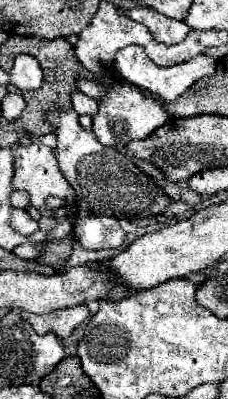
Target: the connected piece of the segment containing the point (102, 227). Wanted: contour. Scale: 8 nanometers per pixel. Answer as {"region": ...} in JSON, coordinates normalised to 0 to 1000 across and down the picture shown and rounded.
{"region":[[[461,539],[338,544],[320,579],[373,624],[417,624],[417,629],[513,624],[539,614],[557,589],[504,544],[461,544]]]}

